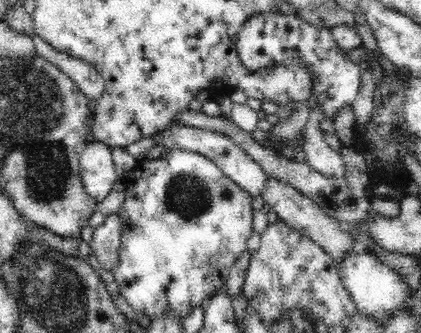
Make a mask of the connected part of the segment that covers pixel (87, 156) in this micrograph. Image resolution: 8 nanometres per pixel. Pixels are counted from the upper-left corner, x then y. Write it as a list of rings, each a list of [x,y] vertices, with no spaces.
[[[98,139],[87,141],[80,153],[79,169],[86,194],[102,202],[117,178],[112,148]]]

